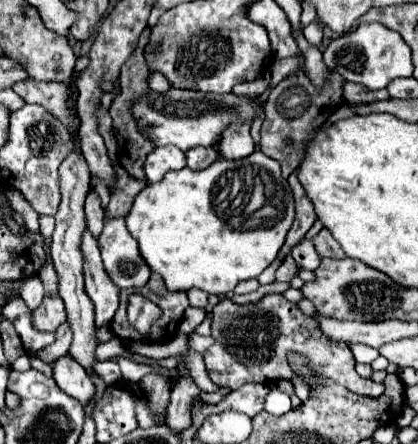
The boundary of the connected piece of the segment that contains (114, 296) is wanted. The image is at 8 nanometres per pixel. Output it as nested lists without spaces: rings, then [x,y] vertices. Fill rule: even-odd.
[[[87,230],[81,243],[82,257],[84,257],[84,265],[82,265],[82,273],[84,273],[84,285],[86,285],[86,293],[88,297],[94,301],[94,311],[96,311],[96,325],[108,325],[118,309],[118,301],[120,301],[120,289],[110,281],[110,277],[104,271],[102,259],[100,259],[100,249],[96,239],[92,237]]]

